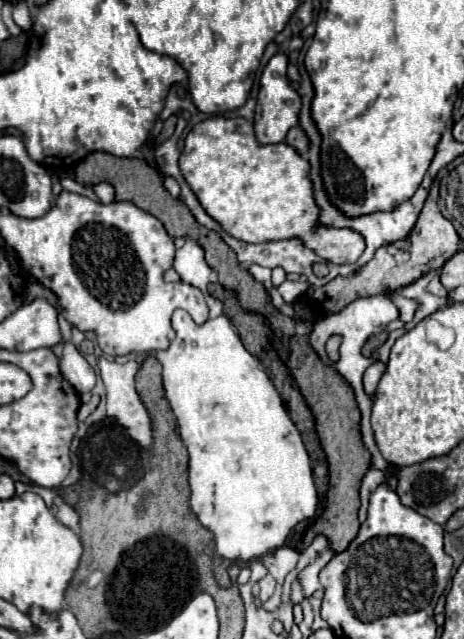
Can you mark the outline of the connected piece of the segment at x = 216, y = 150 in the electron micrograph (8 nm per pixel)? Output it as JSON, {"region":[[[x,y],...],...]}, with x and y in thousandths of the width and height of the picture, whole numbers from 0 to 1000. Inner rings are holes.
{"region":[[[446,185],[412,200],[386,244],[399,285],[420,300],[438,329],[463,341],[481,360],[532,382],[588,379],[610,372],[653,372],[670,391],[718,413],[761,413],[782,397],[782,372],[761,360],[683,354],[683,322],[666,282],[666,254],[627,228],[558,228],[545,194],[528,185]]]}

